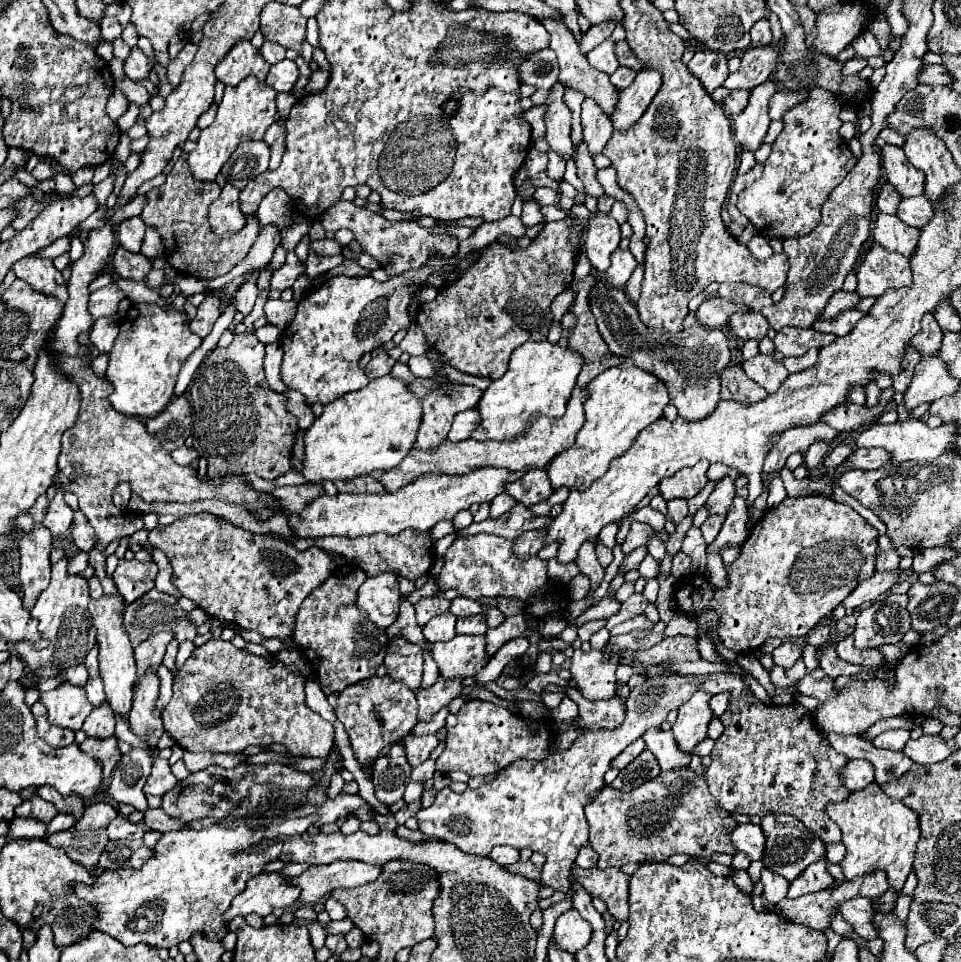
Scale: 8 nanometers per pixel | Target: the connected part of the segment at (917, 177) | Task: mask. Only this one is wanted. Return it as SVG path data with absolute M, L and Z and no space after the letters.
M887 144L881 152L883 152L883 168L887 174L887 182L895 186L895 190L903 198L923 194L925 176L923 172L919 172L915 166L909 164L905 152L891 144Z

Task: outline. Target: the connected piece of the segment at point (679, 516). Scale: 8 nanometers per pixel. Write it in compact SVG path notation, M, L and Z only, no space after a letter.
M685 498L669 500L669 502L667 502L667 508L669 508L669 516L673 518L675 524L679 524L679 522L687 516L687 500L685 500Z

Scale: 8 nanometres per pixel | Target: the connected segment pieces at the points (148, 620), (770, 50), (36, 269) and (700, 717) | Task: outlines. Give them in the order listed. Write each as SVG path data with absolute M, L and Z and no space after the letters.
M155 588L133 604L125 606L125 630L133 648L147 640L147 636L161 630L175 631L179 643L197 636L195 624L189 622L189 616L185 610L181 610L177 598Z
M769 14L769 22L773 28L773 42L769 46L759 46L759 48L749 48L743 58L741 66L737 72L729 74L729 78L723 82L723 88L727 90L753 90L755 86L763 84L771 72L777 66L777 56L779 56L779 42L781 42L781 24L775 14Z
M27 256L19 260L13 268L15 276L31 284L33 290L51 294L59 298L59 302L67 302L67 282L63 280L61 272L53 266L51 260L39 258L39 256Z
M699 690L687 704L679 708L677 722L673 724L673 734L683 752L691 752L695 744L707 738L707 726L715 718L709 700L713 694Z

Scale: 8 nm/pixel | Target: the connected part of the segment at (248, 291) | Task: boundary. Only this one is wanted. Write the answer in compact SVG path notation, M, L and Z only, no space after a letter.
M253 274L251 280L247 280L247 284L243 284L243 286L237 290L237 294L235 294L237 310L239 310L243 316L249 316L249 312L251 312L253 306L255 306L255 300L257 300L257 294L259 294L255 282L257 282L257 276Z

